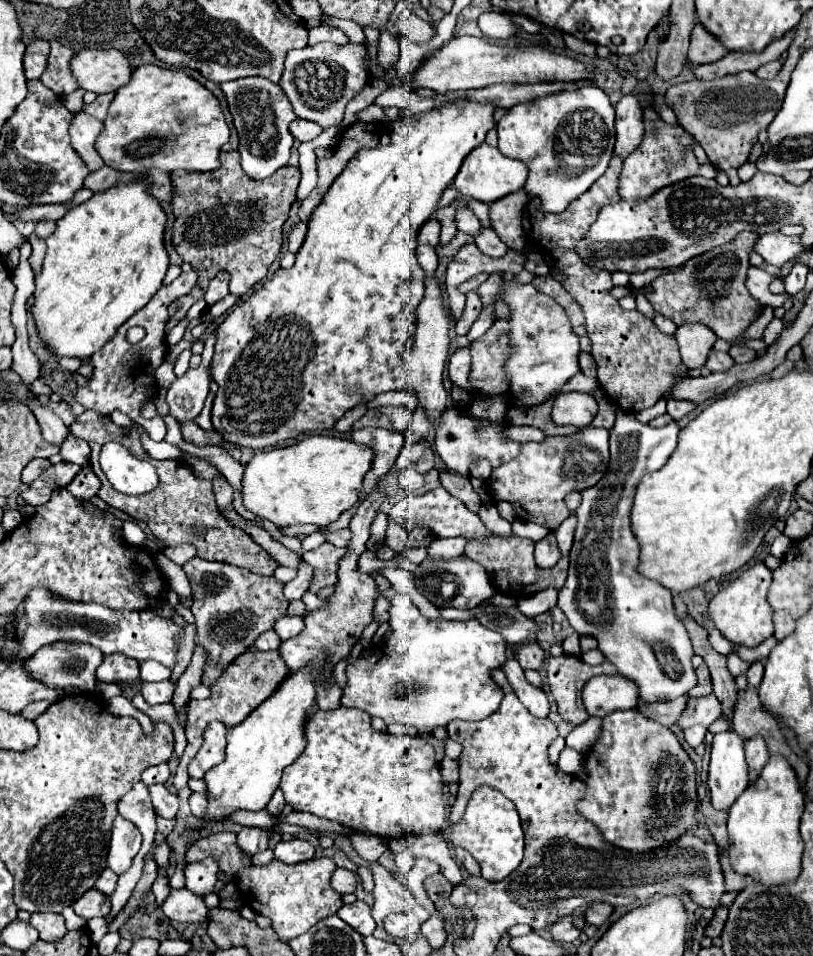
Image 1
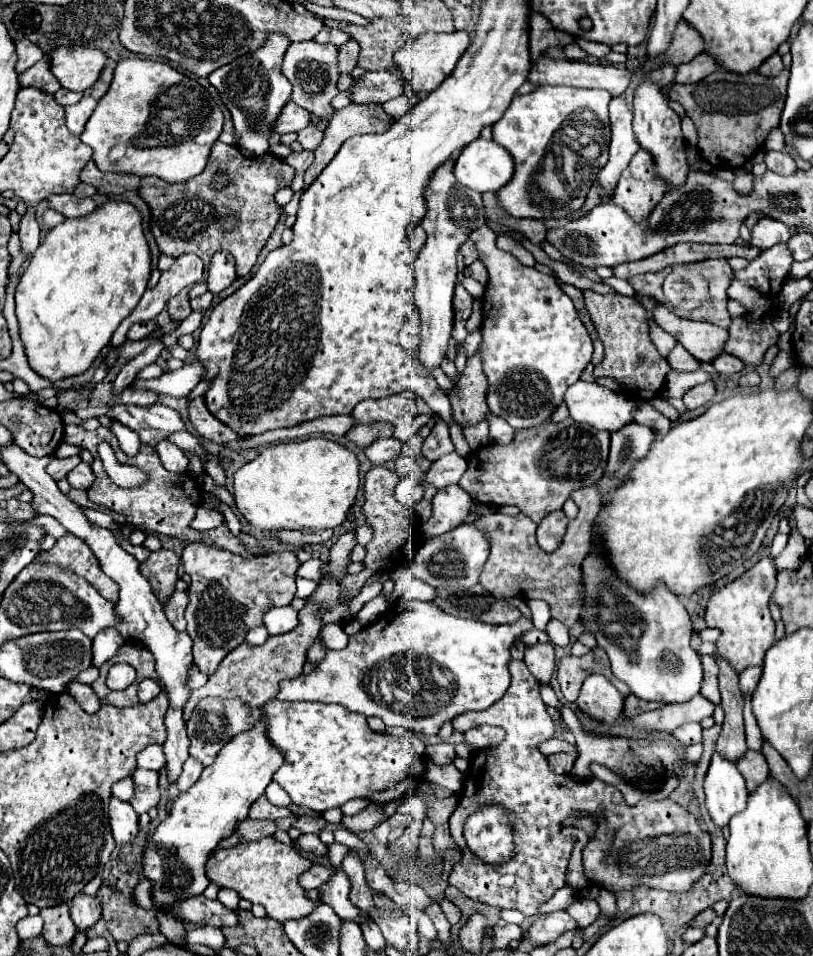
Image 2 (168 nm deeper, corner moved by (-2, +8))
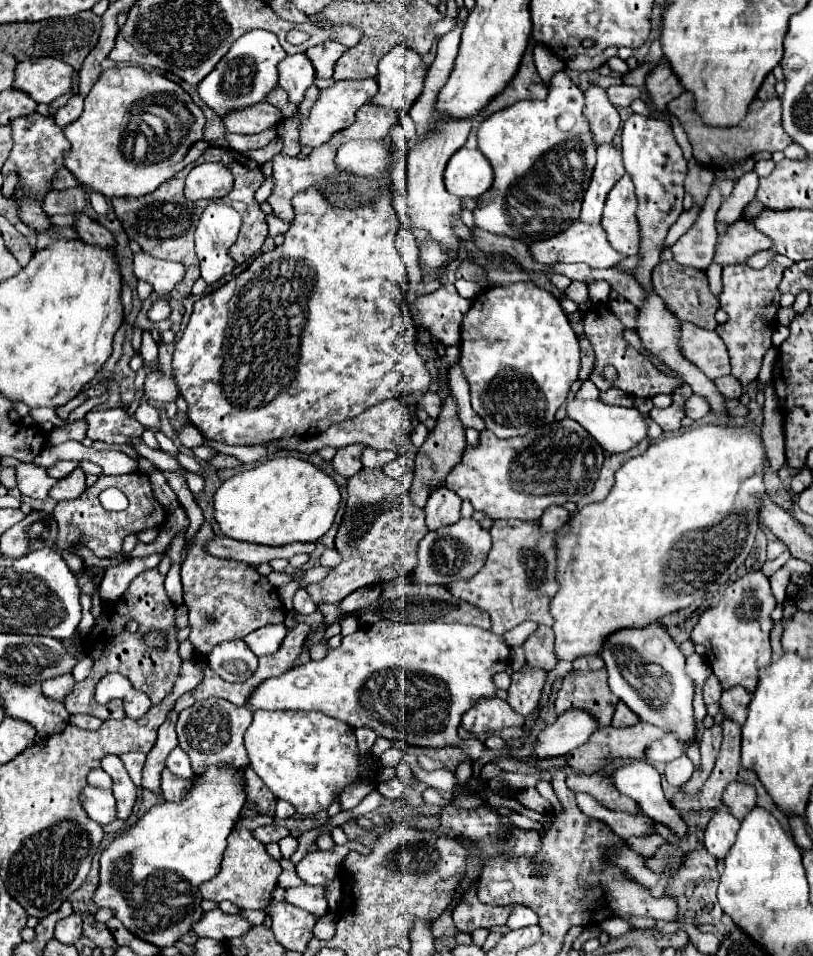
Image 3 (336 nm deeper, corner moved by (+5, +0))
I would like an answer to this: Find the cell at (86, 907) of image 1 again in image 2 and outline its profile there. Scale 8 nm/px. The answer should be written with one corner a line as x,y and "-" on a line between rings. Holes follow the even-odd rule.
79,893
73,899
71,919
77,925
77,929
81,929
81,927
93,927
101,919
101,901
97,901
97,897

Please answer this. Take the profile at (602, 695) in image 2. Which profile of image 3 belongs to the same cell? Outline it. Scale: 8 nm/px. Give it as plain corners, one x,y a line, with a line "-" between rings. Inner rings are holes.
572,709
560,715
552,725
540,731
532,759
554,759
566,755
570,749
580,747
596,731
596,719
580,709

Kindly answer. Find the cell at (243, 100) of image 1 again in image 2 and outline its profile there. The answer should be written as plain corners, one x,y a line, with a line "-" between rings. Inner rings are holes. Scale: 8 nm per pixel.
271,33
267,43
259,47
255,53
239,57
229,65
213,71
209,75
209,83
219,91
221,101
231,111
235,131
239,135
239,147
257,153
259,157
269,153
269,137
273,133
273,125
285,107
285,101
291,99
291,85
281,75
283,53
289,47
289,39
279,33

